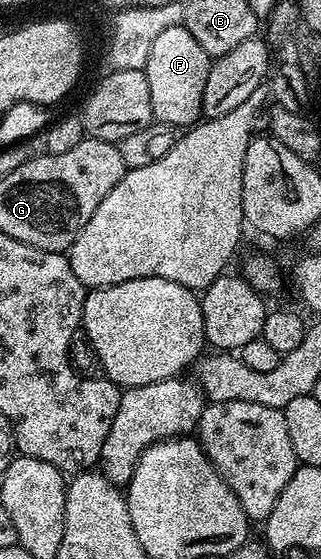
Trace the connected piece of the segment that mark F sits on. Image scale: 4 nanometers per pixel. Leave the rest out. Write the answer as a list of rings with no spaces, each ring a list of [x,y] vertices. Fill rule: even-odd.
[[[184,25],[168,29],[156,37],[148,52],[145,72],[152,93],[152,113],[157,122],[169,123],[175,129],[186,129],[203,118],[204,85],[208,81],[211,62],[212,56],[200,49],[200,41],[196,41]]]

